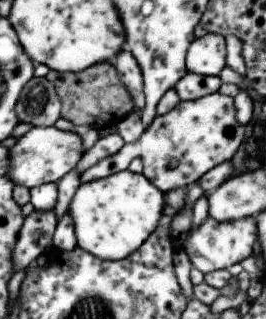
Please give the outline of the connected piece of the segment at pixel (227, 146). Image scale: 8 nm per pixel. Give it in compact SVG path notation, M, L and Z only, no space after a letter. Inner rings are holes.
M220 92L196 100L180 100L165 115L156 115L133 142L125 143L115 155L101 160L80 175L80 183L88 184L115 172L127 170L135 157L143 162L142 174L163 193L175 188L186 188L203 177L210 169L231 162L241 143L247 138L250 127L244 127L236 118L234 98Z

